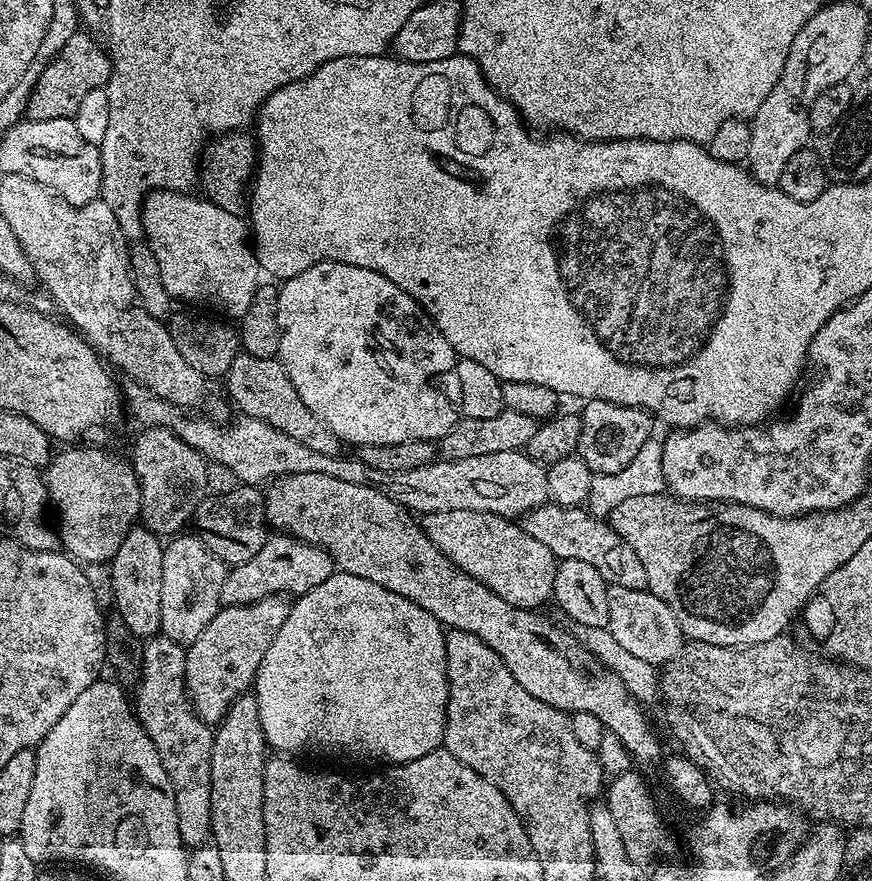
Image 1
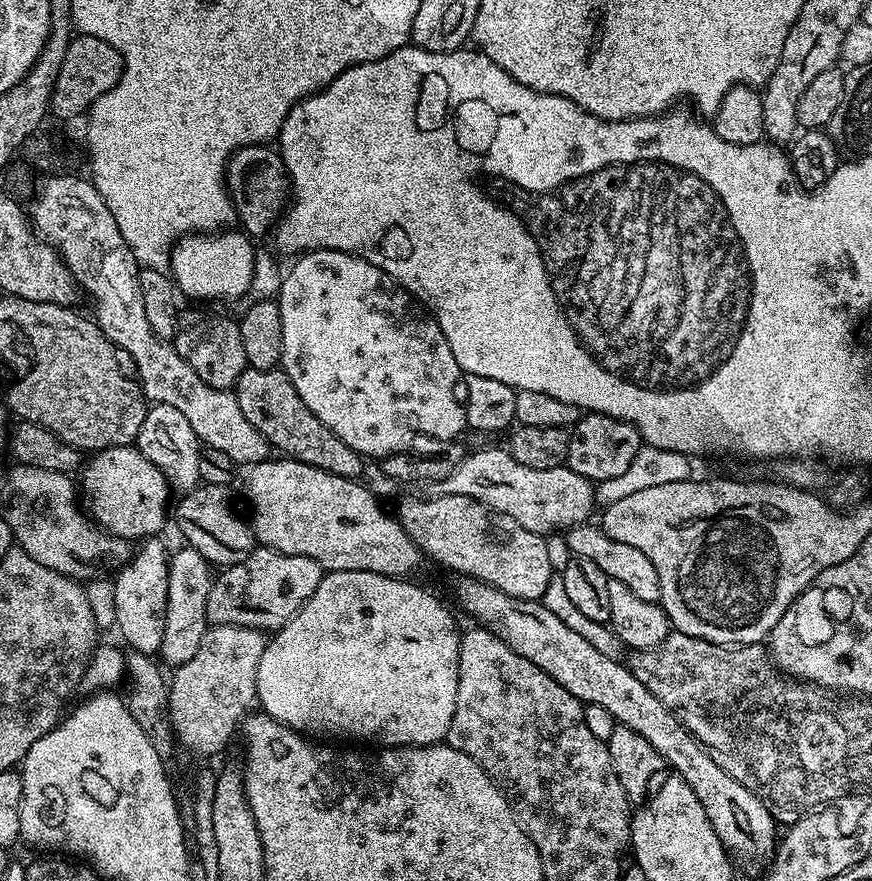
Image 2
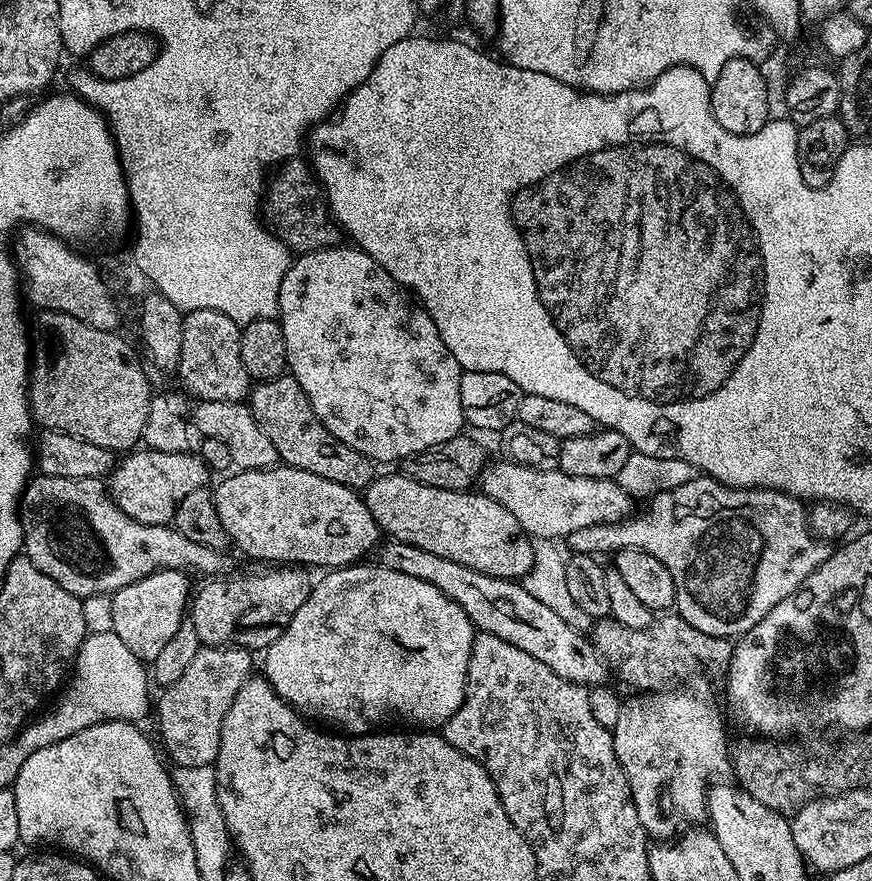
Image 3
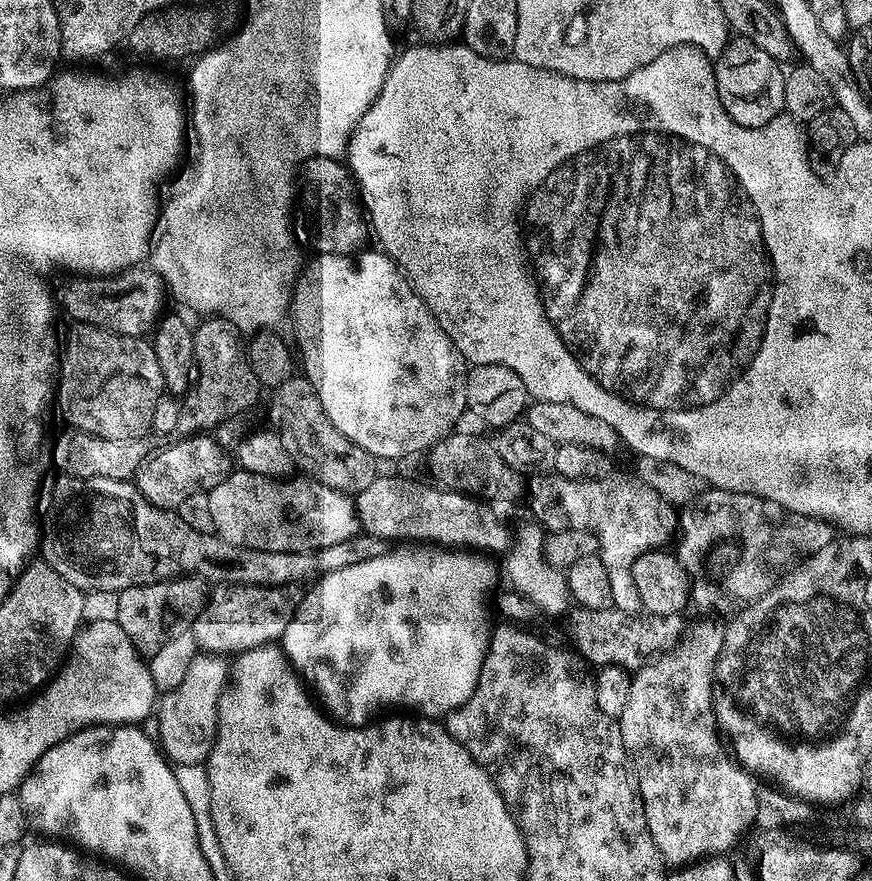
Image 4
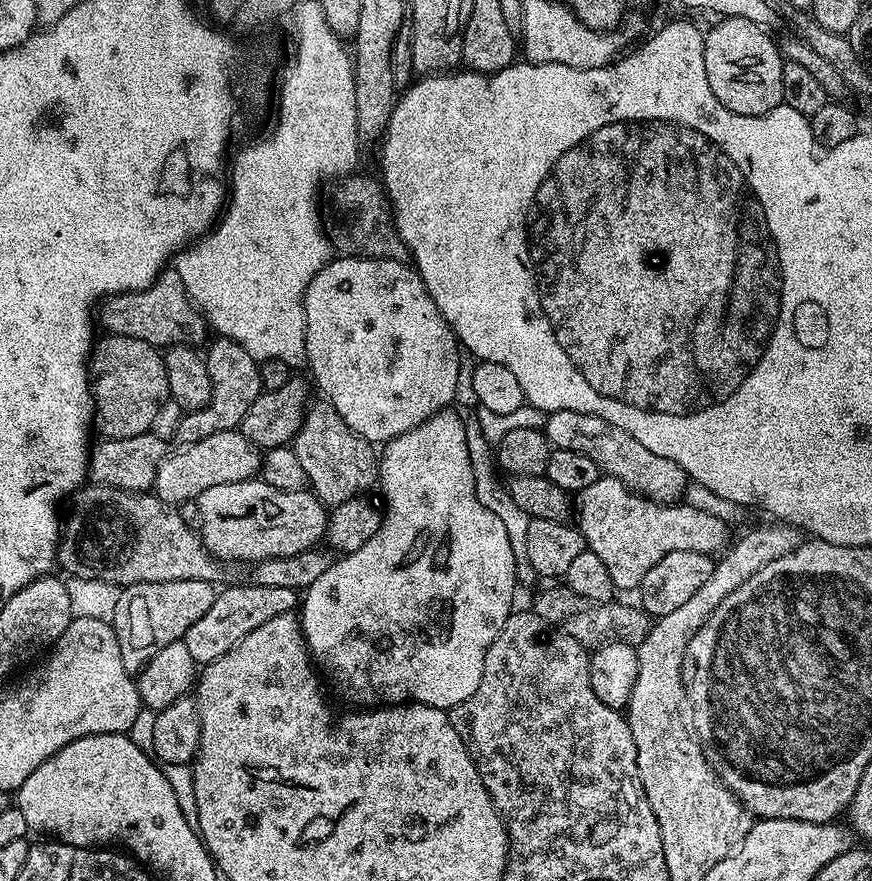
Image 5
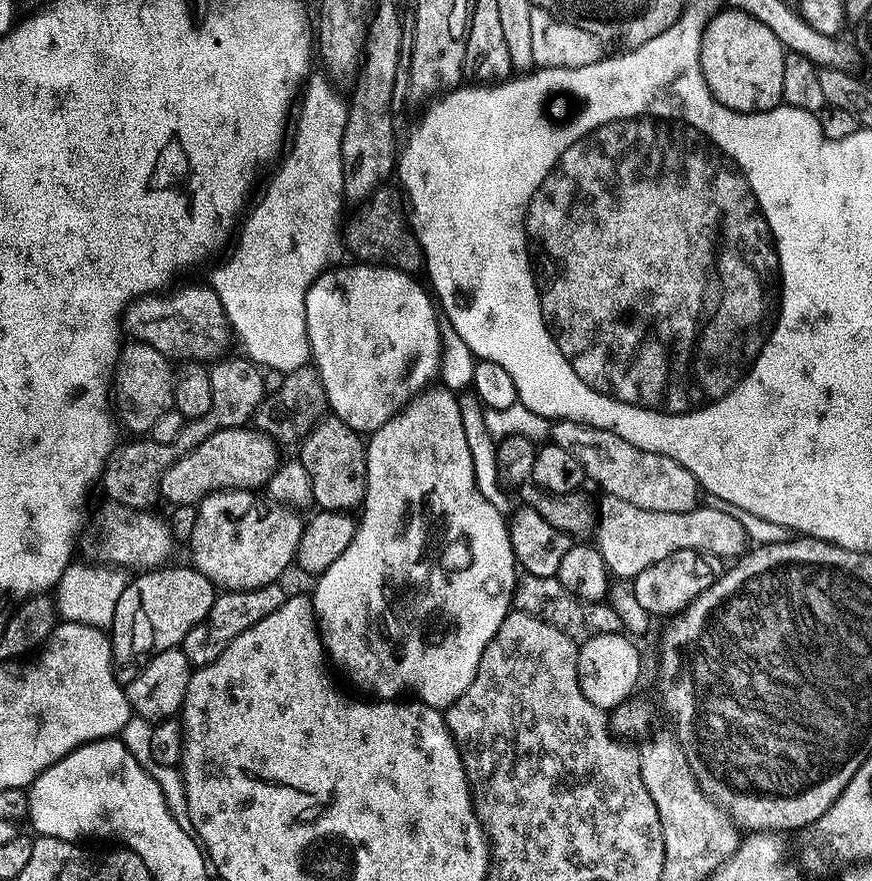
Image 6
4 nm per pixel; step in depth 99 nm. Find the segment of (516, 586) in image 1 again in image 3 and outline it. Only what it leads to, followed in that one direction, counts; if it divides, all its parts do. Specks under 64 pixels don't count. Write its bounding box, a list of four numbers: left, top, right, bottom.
[363,474,534,581]

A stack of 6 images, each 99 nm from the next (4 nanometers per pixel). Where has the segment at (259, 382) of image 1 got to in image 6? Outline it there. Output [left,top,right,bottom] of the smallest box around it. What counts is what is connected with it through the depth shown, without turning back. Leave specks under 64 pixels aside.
[298,418,368,513]

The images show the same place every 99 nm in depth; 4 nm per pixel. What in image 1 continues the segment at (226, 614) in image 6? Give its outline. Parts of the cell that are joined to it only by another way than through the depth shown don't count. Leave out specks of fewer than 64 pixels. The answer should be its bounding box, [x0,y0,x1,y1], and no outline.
[220,534,334,608]

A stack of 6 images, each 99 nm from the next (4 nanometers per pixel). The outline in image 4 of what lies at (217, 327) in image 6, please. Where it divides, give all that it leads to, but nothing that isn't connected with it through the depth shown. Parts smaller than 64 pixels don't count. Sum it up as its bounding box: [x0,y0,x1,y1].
[62,266,166,338]

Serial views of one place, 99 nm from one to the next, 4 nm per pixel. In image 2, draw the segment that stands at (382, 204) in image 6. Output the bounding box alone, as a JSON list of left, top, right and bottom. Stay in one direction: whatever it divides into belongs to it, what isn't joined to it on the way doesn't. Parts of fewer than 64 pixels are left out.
[224,144,290,238]

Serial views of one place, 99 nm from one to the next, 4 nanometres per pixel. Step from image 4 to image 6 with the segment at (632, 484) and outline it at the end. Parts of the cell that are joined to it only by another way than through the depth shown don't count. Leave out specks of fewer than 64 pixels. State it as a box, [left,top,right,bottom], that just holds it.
[594,495,750,578]

